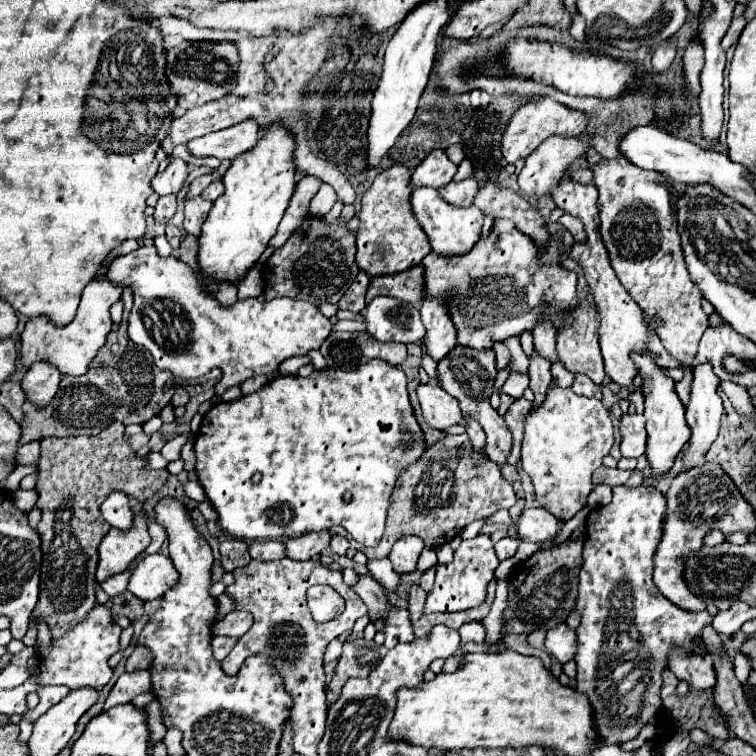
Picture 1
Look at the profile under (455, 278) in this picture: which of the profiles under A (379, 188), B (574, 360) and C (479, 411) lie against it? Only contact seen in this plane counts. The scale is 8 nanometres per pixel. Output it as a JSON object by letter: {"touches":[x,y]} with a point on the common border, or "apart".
{"A":{"touches":[425,255]},"B":{"touches":[573,309]},"C":{"touches":[474,348]}}

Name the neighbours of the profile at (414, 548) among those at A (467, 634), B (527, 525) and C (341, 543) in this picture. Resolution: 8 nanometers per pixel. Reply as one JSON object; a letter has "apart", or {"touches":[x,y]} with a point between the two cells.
{"A":"apart","B":"apart","C":"apart"}

